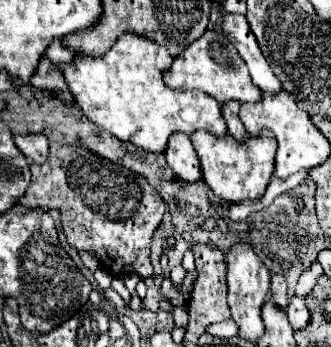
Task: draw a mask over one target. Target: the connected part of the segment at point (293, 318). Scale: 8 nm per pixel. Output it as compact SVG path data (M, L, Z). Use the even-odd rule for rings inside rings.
M294 295L290 299L290 305L286 307L286 315L288 315L288 321L290 321L294 331L300 331L300 329L304 329L308 325L308 309L306 309L302 297Z

